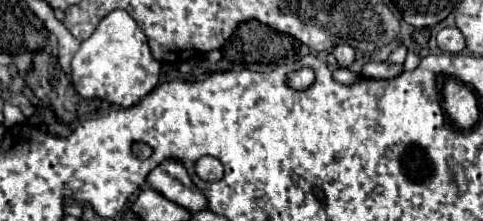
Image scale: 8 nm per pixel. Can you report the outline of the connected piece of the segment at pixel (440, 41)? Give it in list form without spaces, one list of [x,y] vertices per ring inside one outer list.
[[[445,27],[437,33],[437,45],[441,51],[459,53],[465,49],[465,37],[457,27]]]

